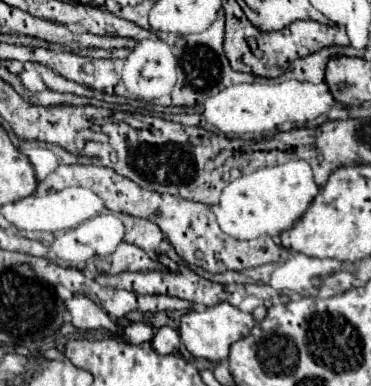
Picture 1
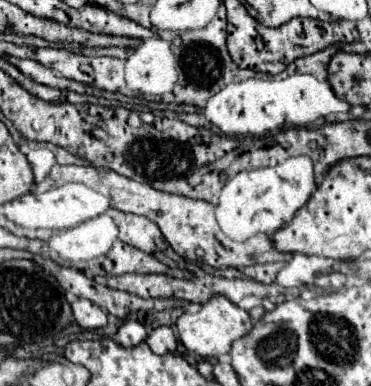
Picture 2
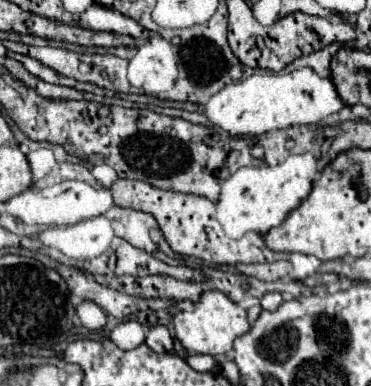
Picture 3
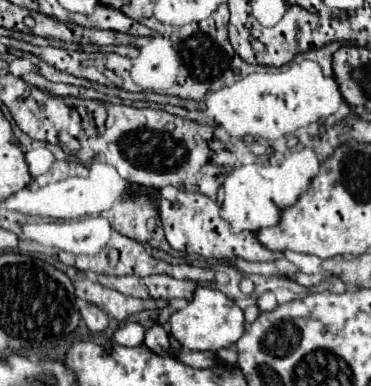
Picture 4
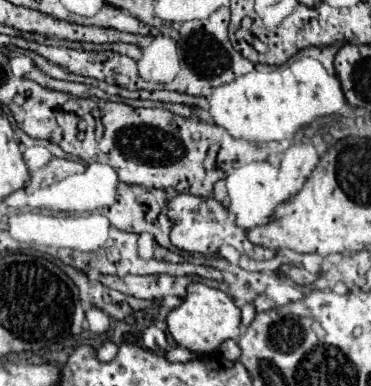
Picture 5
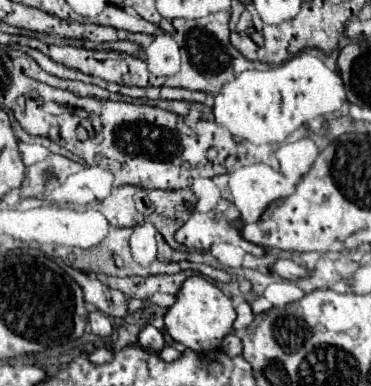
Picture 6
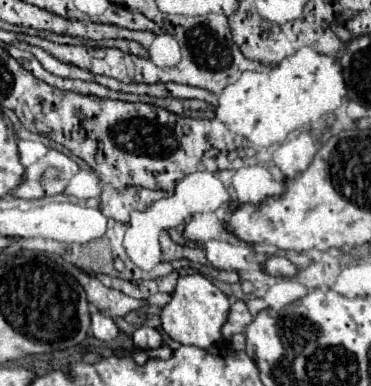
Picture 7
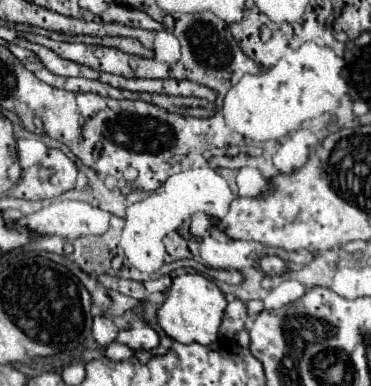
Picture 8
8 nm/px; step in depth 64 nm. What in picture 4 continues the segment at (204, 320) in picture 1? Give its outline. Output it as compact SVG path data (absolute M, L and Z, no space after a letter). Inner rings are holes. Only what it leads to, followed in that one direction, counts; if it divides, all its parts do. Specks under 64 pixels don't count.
M198 286L188 306L174 312L168 322L172 328L172 336L182 344L182 348L188 348L188 350L216 352L220 348L232 346L244 334L242 310L226 294L208 286Z

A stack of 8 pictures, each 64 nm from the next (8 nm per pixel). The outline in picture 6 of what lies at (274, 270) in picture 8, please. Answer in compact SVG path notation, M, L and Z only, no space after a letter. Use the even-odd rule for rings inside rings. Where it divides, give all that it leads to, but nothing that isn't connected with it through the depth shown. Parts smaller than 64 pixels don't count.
M280 258L280 260L276 260L276 262L272 264L270 272L272 272L274 276L286 278L286 280L298 280L298 278L302 278L302 276L308 274L306 268L298 266L296 262L292 262L292 260L288 260L288 258Z

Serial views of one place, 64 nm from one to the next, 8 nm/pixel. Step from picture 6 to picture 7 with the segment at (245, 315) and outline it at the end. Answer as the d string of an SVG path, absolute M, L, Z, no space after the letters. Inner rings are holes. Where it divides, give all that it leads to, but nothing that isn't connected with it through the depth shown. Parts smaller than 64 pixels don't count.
M236 300L230 306L230 314L228 314L226 324L222 326L222 338L224 340L230 340L234 334L244 332L244 328L246 328L248 322L252 322L252 314L248 312L246 302L244 300Z

